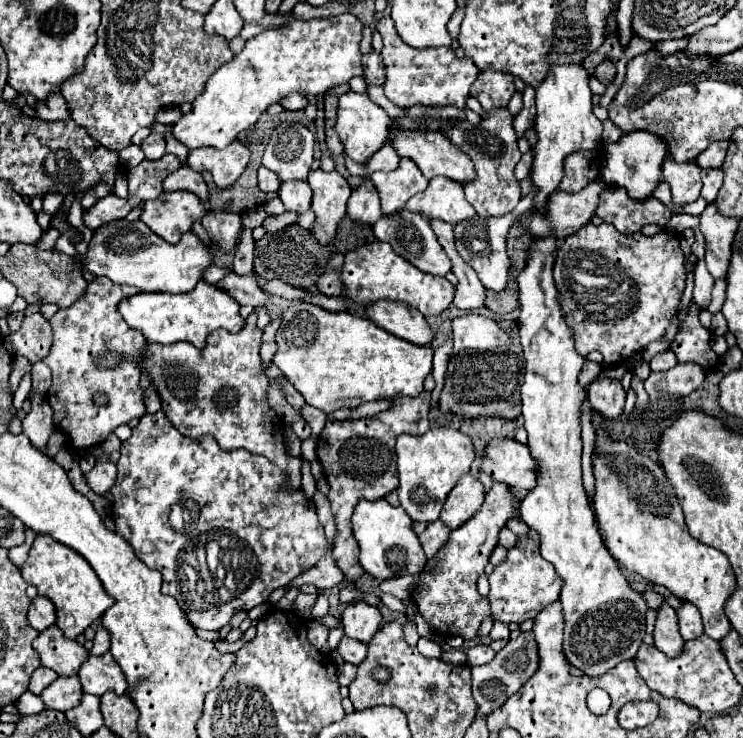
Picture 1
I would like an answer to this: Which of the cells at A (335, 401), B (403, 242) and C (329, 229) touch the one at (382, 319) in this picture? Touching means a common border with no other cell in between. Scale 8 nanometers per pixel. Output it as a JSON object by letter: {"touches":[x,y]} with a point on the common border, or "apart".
{"A":{"touches":[392,333]},"B":"apart","C":"apart"}

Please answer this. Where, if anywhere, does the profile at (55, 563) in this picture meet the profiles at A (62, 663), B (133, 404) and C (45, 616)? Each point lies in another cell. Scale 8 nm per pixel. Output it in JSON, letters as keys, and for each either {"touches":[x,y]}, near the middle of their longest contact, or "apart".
{"A":{"touches":[64,633]},"B":"apart","C":{"touches":[52,604]}}

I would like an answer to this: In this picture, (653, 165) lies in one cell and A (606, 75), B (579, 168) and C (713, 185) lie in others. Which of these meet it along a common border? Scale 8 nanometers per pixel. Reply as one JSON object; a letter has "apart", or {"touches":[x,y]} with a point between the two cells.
{"A":"apart","B":{"touches":[600,169]},"C":"apart"}

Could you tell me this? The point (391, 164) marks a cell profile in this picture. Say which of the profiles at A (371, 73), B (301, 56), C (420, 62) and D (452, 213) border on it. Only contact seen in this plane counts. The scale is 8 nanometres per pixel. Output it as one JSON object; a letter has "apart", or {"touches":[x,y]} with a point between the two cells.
{"A":"apart","B":"apart","C":"apart","D":"apart"}

